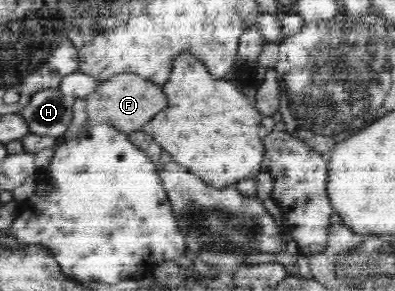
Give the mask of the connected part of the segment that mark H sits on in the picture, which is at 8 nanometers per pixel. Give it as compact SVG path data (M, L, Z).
M60 88L42 89L32 95L19 114L30 126L29 133L57 138L69 128L75 101L74 96L64 95Z

